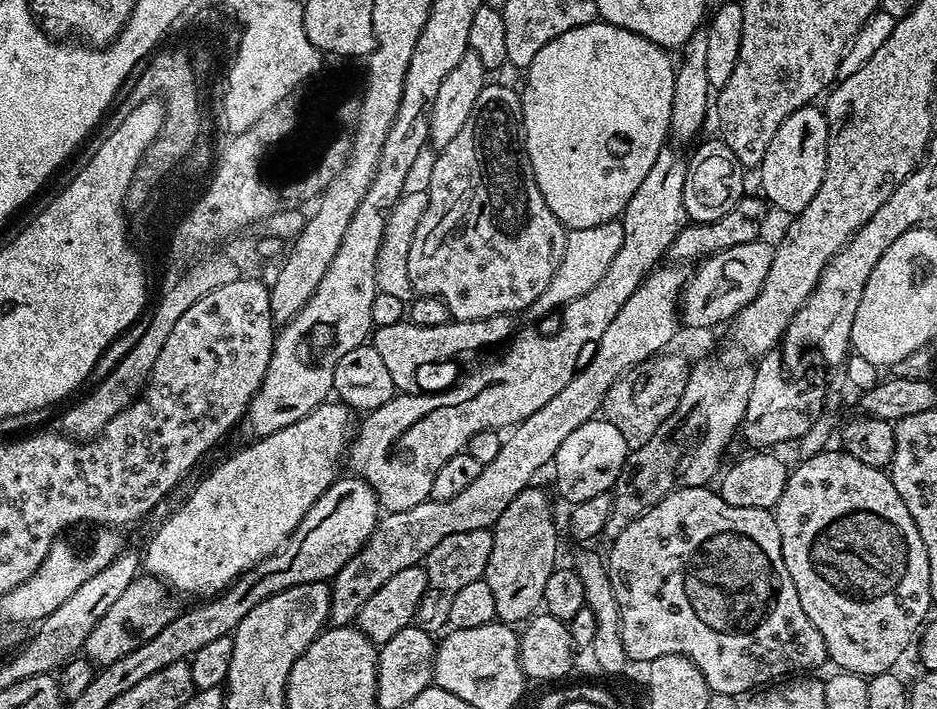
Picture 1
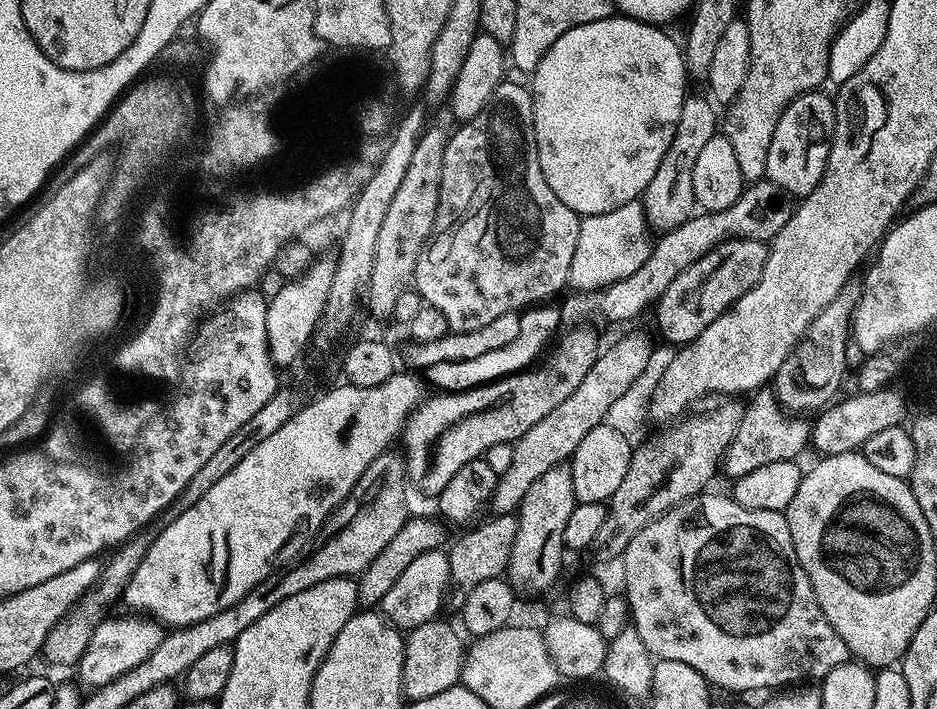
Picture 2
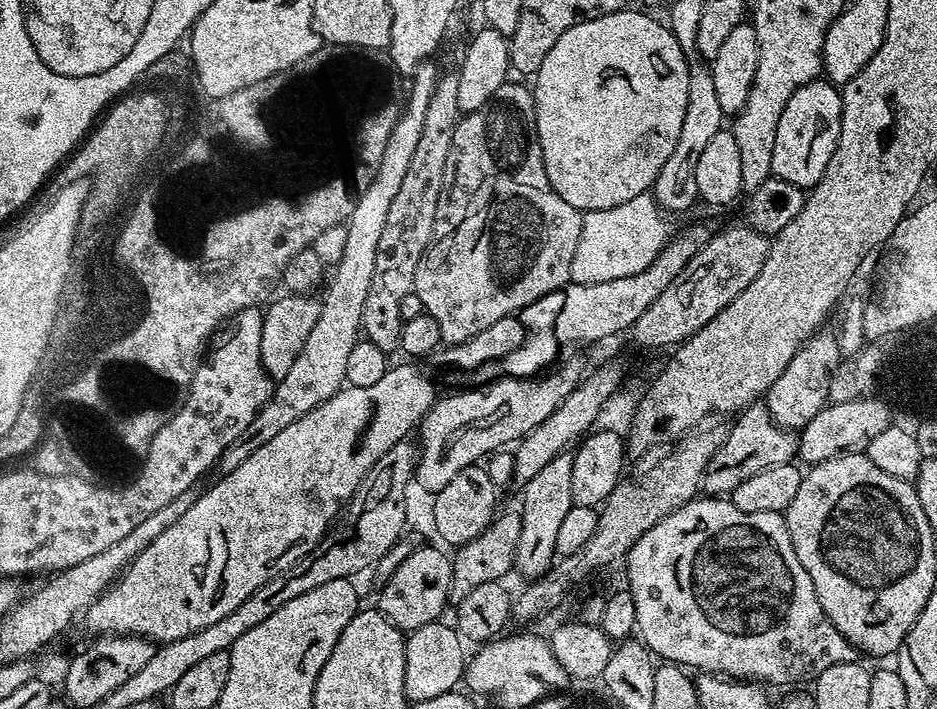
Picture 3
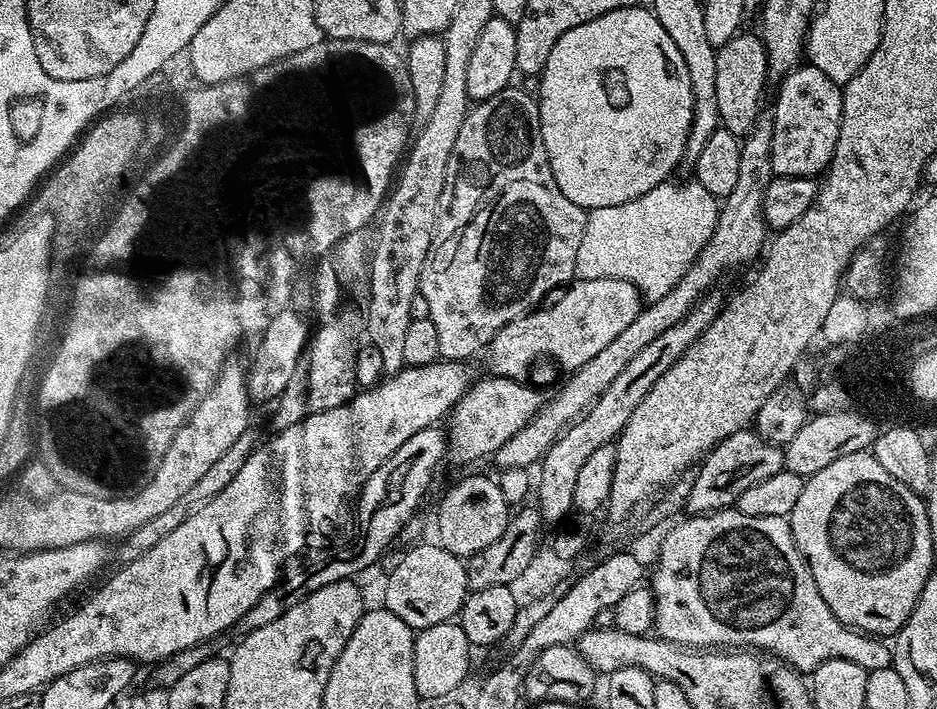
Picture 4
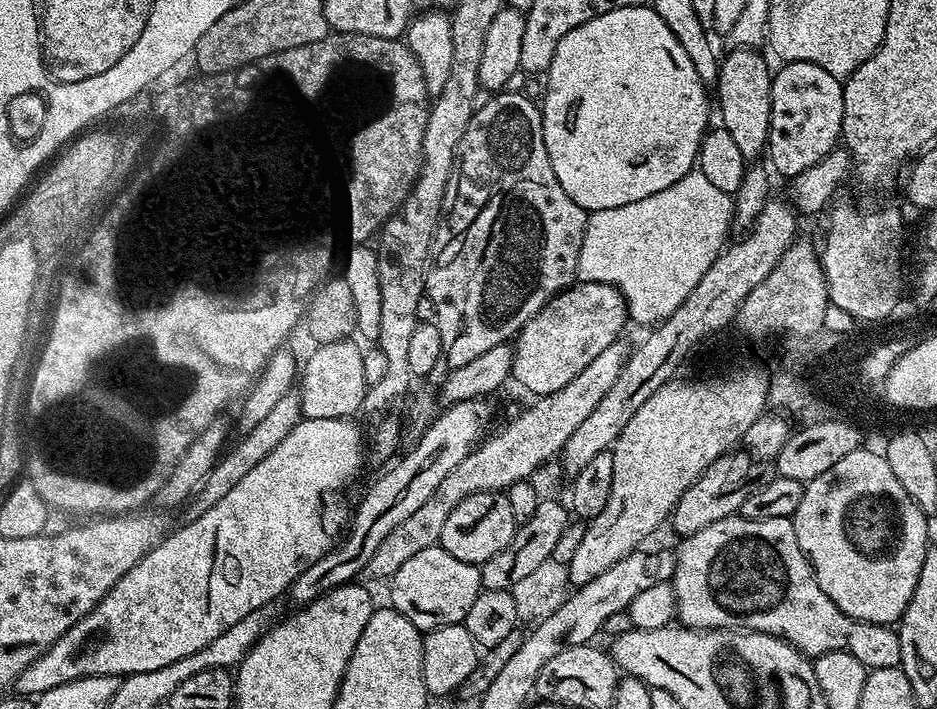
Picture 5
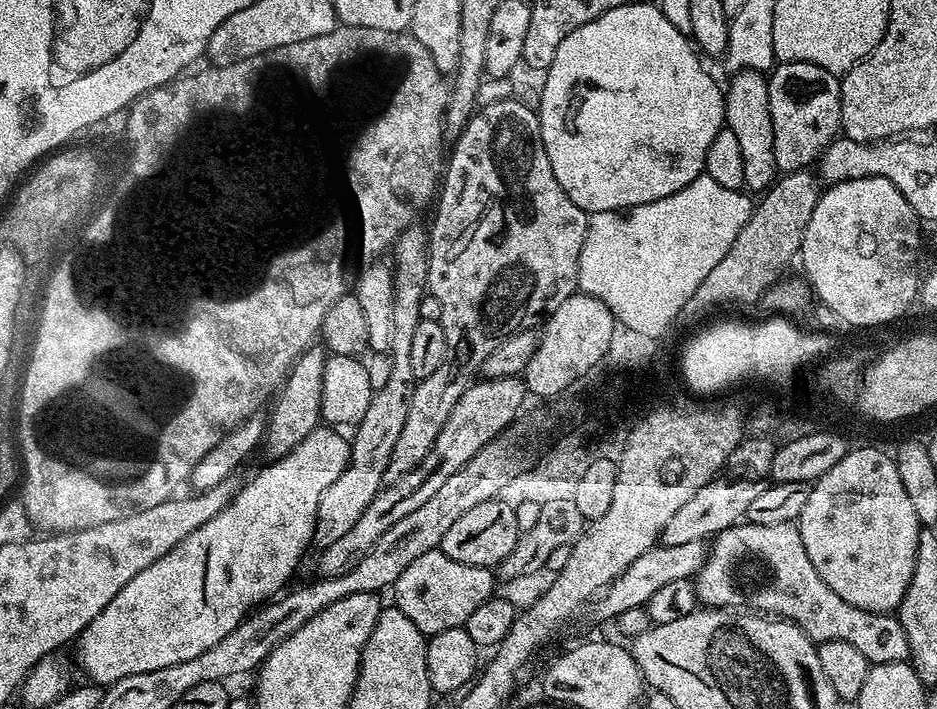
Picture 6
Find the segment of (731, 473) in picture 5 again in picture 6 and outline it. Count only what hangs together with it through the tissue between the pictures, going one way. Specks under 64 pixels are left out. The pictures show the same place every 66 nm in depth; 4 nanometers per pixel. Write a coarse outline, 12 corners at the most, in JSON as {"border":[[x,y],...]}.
{"border":[[711,480],[670,518],[663,544],[708,542],[747,517],[765,481]]}

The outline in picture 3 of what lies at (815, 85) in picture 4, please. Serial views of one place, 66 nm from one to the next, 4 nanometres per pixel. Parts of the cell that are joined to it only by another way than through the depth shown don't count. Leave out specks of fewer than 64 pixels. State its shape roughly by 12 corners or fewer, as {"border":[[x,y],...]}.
{"border":[[841,89],[790,94],[772,176],[811,190],[838,146]]}

